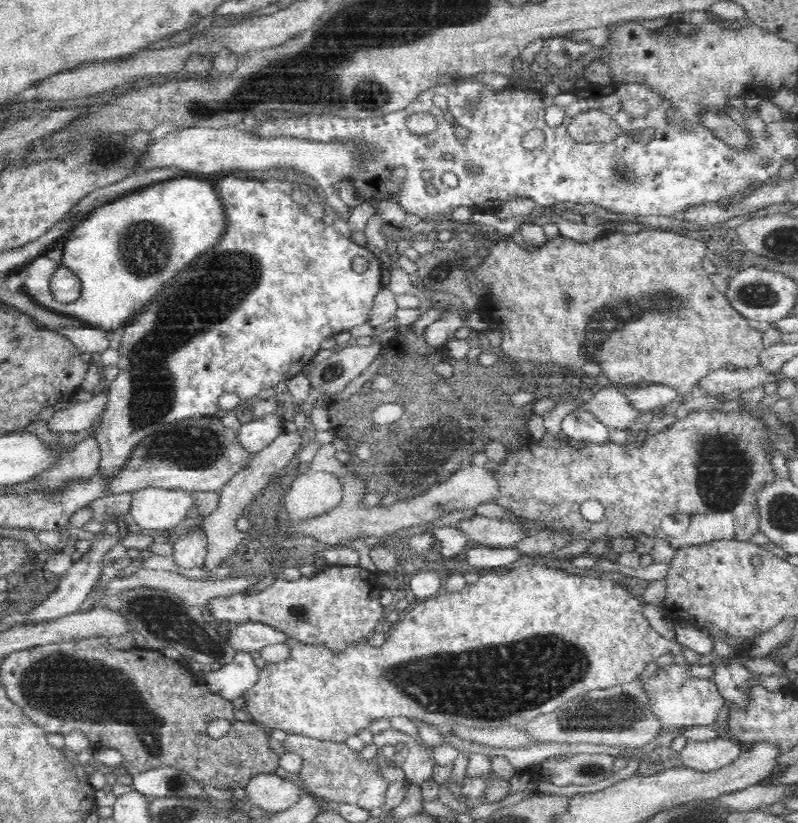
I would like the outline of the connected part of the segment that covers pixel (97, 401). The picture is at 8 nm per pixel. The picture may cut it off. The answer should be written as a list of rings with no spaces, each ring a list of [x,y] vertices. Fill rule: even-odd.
[[[95,390],[92,399],[87,402],[68,402],[60,406],[53,414],[53,419],[47,424],[50,433],[53,434],[56,431],[80,432],[94,427],[104,412],[108,399],[108,391]]]

